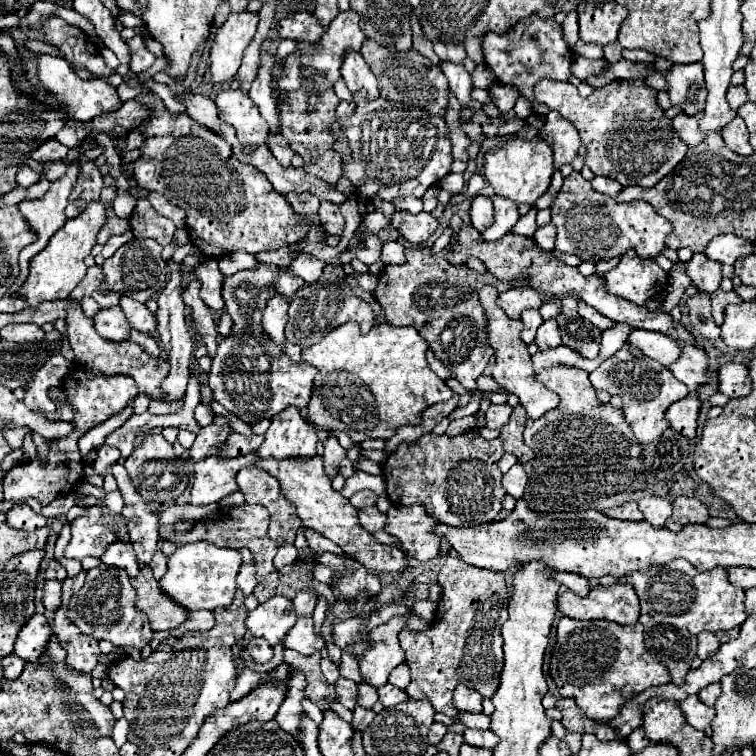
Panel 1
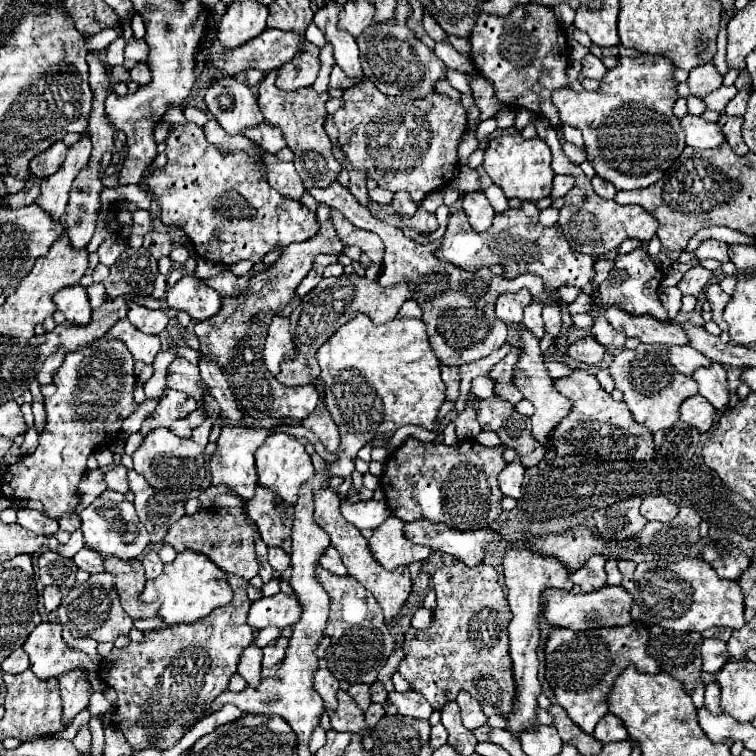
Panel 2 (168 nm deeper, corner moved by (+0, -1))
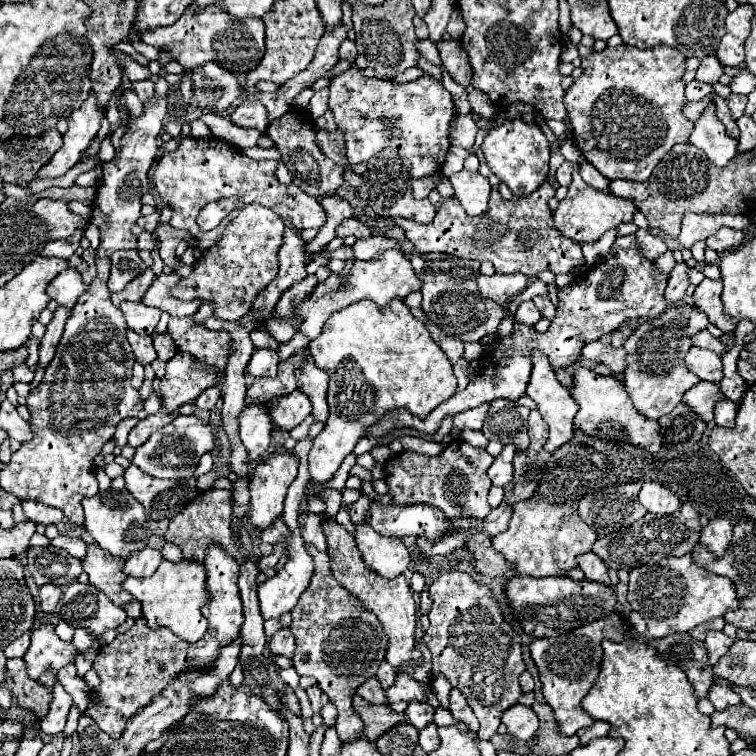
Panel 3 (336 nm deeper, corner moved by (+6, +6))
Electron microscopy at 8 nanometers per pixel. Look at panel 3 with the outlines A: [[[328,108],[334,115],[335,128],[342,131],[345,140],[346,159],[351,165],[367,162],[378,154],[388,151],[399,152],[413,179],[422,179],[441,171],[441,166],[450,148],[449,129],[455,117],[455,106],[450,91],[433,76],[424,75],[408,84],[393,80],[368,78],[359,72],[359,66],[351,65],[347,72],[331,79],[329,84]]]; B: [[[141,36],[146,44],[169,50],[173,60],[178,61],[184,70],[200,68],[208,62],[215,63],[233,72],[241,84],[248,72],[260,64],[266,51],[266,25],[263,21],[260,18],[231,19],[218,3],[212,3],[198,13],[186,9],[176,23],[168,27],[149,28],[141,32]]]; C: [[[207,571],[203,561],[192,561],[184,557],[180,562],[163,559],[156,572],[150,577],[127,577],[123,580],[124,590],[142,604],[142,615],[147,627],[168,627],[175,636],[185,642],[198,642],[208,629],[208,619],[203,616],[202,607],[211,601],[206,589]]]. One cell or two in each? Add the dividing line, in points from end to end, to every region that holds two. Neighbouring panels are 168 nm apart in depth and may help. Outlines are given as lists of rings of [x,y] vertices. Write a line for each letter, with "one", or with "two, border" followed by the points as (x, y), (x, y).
A: one
B: one
C: one

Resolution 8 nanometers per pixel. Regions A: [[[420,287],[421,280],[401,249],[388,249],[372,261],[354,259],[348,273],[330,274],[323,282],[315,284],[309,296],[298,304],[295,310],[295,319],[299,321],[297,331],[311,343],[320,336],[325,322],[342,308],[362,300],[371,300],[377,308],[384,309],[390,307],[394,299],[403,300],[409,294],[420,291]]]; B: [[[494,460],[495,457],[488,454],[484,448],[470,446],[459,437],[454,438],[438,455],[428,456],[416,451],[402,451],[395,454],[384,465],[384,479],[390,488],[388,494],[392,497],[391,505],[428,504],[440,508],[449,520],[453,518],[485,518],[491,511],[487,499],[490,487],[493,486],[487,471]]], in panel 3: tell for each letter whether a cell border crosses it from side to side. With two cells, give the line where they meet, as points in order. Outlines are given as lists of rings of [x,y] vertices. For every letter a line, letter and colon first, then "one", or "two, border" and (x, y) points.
A: one
B: one

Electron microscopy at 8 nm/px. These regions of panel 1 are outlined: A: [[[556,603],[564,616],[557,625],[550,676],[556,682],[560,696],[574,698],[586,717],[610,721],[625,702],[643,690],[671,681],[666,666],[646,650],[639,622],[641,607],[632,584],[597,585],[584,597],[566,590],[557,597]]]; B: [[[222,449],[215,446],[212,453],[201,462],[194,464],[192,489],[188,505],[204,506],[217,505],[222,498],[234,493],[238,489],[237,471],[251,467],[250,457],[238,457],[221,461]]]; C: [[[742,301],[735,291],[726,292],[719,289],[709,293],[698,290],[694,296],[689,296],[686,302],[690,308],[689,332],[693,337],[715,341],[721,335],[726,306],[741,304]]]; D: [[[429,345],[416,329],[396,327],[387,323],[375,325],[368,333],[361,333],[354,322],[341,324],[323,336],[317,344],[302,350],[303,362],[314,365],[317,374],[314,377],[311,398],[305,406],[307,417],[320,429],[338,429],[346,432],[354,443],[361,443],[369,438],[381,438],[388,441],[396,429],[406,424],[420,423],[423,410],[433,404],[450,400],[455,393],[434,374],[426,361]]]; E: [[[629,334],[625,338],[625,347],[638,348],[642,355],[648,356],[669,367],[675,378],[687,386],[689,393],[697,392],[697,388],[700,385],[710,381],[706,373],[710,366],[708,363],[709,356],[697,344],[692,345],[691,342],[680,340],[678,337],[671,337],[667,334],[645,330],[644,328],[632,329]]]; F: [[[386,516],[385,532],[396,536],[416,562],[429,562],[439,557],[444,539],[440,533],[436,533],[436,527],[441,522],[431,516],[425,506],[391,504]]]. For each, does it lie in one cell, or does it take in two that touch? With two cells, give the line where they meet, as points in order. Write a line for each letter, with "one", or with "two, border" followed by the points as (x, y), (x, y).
A: two, border (564, 616), (568, 615), (576, 619), (607, 619), (620, 624), (638, 622)
B: one
C: two, border (711, 293), (709, 298), (711, 316), (720, 326)
D: one
E: two, border (671, 337), (680, 349), (675, 360), (669, 366)
F: one

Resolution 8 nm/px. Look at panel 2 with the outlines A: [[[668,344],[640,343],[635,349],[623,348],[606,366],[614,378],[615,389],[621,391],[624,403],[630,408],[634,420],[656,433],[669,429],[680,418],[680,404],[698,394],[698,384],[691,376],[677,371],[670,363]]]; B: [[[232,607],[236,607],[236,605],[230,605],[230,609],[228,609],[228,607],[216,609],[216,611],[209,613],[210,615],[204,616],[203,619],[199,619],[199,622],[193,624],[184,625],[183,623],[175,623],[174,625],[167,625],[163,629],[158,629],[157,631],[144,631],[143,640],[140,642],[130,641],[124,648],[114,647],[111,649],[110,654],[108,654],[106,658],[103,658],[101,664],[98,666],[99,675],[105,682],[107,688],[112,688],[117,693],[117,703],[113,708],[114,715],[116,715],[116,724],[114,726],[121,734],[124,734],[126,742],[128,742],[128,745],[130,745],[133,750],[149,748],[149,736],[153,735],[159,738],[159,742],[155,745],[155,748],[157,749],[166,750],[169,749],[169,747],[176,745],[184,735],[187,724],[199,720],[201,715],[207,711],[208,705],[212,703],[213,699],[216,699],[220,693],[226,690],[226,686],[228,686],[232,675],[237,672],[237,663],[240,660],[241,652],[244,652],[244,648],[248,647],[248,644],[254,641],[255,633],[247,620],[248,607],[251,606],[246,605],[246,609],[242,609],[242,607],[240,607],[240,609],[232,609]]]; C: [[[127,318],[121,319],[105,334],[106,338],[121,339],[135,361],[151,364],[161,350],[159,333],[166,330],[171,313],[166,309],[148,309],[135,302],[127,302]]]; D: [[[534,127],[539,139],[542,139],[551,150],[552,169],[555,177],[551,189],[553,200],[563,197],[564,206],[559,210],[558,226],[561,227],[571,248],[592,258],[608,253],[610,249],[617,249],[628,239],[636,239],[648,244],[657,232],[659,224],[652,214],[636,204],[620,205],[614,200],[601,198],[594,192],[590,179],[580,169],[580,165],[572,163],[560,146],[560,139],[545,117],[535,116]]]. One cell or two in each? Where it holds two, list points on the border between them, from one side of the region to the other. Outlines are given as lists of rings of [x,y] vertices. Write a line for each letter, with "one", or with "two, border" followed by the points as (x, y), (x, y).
A: one
B: one
C: two, border (127, 318), (137, 329), (157, 336)
D: two, border (555, 174), (566, 173), (574, 179), (574, 185), (564, 197)

